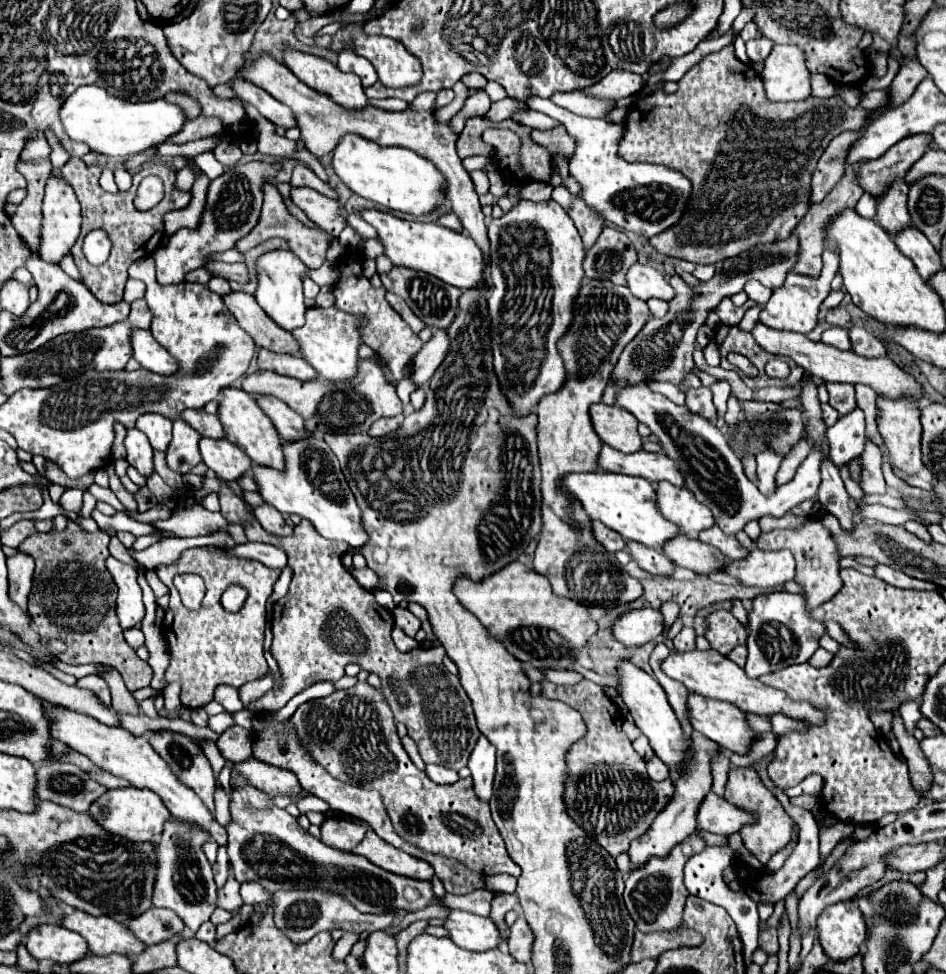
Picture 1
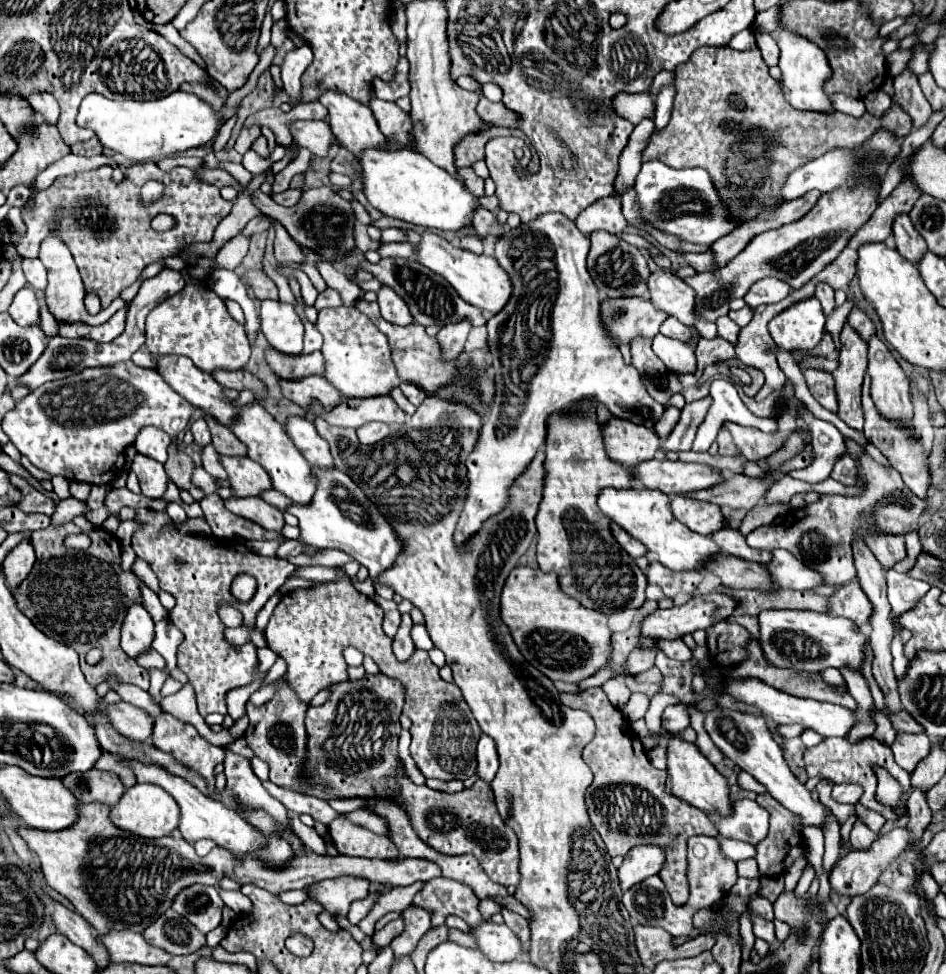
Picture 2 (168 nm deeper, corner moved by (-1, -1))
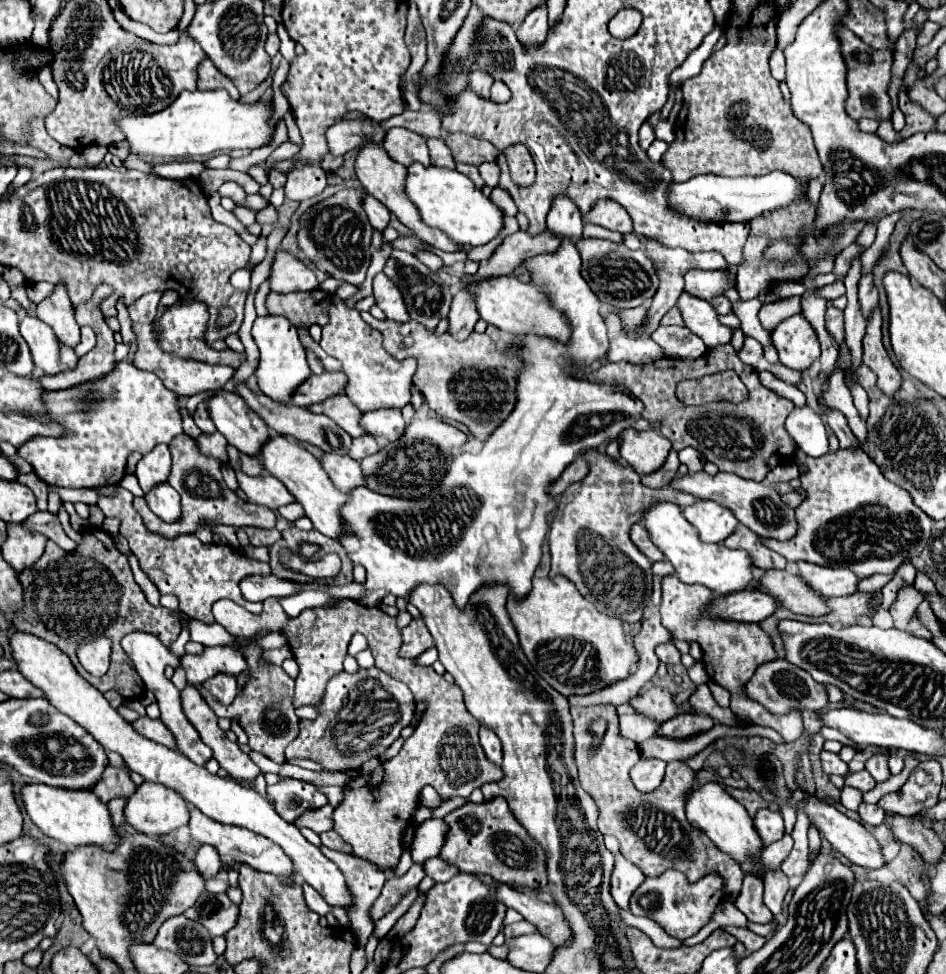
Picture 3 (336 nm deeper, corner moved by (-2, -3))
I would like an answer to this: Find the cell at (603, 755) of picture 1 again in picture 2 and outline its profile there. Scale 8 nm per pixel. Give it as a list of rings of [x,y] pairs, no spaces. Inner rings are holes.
[[[591,687],[579,693],[559,693],[561,701],[567,707],[589,711],[595,719],[597,733],[591,743],[583,749],[583,761],[593,771],[593,783],[585,791],[585,805],[591,819],[591,825],[599,831],[601,839],[607,845],[609,855],[625,857],[627,851],[635,845],[653,843],[667,849],[667,863],[659,871],[671,899],[677,905],[683,905],[689,895],[689,885],[685,877],[687,869],[687,839],[693,835],[717,837],[711,819],[701,809],[689,805],[687,801],[665,791],[667,773],[651,765],[639,737],[631,733],[631,727],[625,723],[619,709],[609,701],[601,687]],[[675,837],[683,837],[683,845],[673,845]]]

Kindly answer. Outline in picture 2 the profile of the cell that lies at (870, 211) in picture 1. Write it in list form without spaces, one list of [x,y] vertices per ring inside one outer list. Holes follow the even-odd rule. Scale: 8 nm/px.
[[[815,297],[797,301],[769,321],[769,333],[783,351],[811,351],[825,333],[825,315]]]

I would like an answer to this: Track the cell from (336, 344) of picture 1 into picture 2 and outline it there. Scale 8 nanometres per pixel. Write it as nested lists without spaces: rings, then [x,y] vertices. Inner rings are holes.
[[[335,307],[321,309],[315,329],[323,335],[321,353],[325,357],[325,379],[341,391],[345,397],[367,397],[367,395],[385,395],[395,385],[399,385],[399,377],[391,359],[391,347],[387,335],[383,335],[367,315],[357,311],[355,307]]]

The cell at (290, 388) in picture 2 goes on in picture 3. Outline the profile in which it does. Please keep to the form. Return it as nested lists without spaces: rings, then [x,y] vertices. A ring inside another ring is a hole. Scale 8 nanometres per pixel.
[[[340,395],[340,397],[332,397],[320,405],[312,405],[308,407],[310,411],[314,413],[324,413],[328,415],[330,419],[334,419],[346,433],[350,433],[352,437],[362,437],[366,435],[368,431],[360,425],[360,417],[362,417],[362,411],[346,397],[346,395]]]

